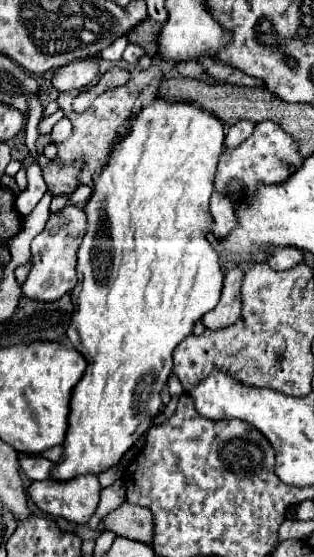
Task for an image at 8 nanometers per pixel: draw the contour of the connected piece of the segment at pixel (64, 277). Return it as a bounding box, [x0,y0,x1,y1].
[21,205,85,301]

